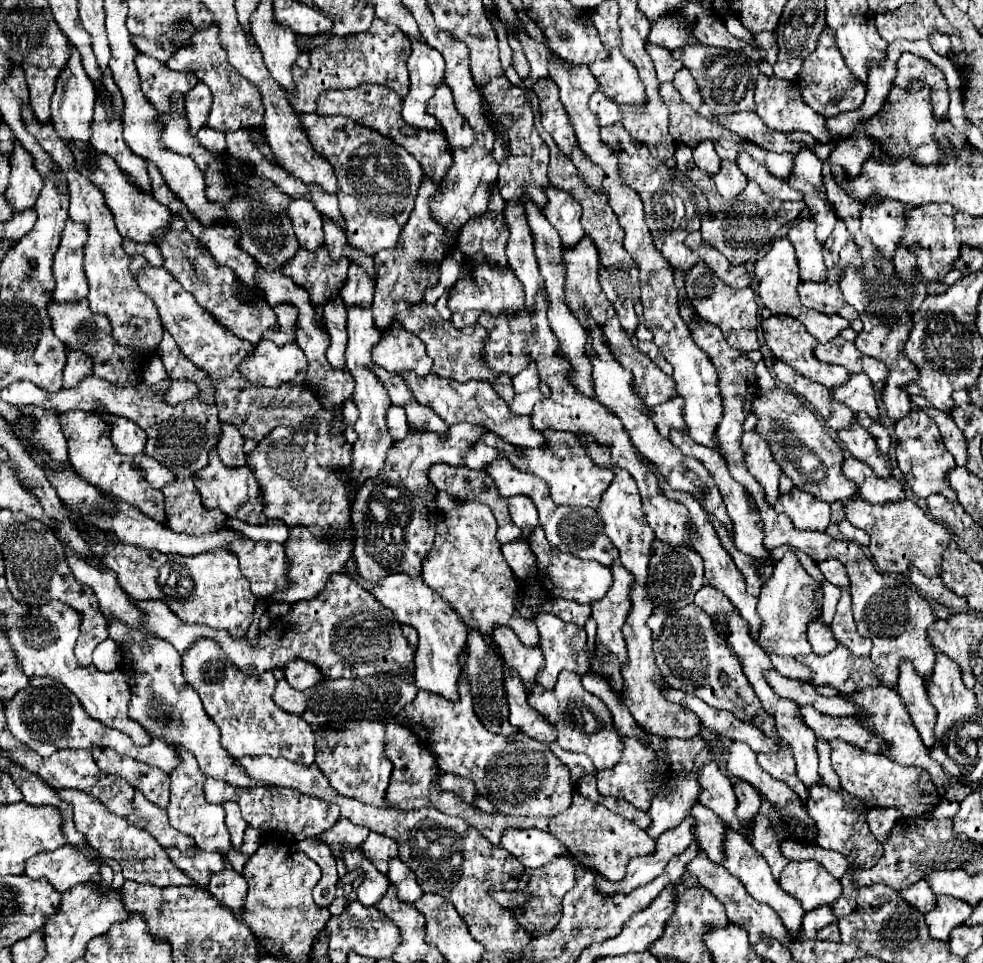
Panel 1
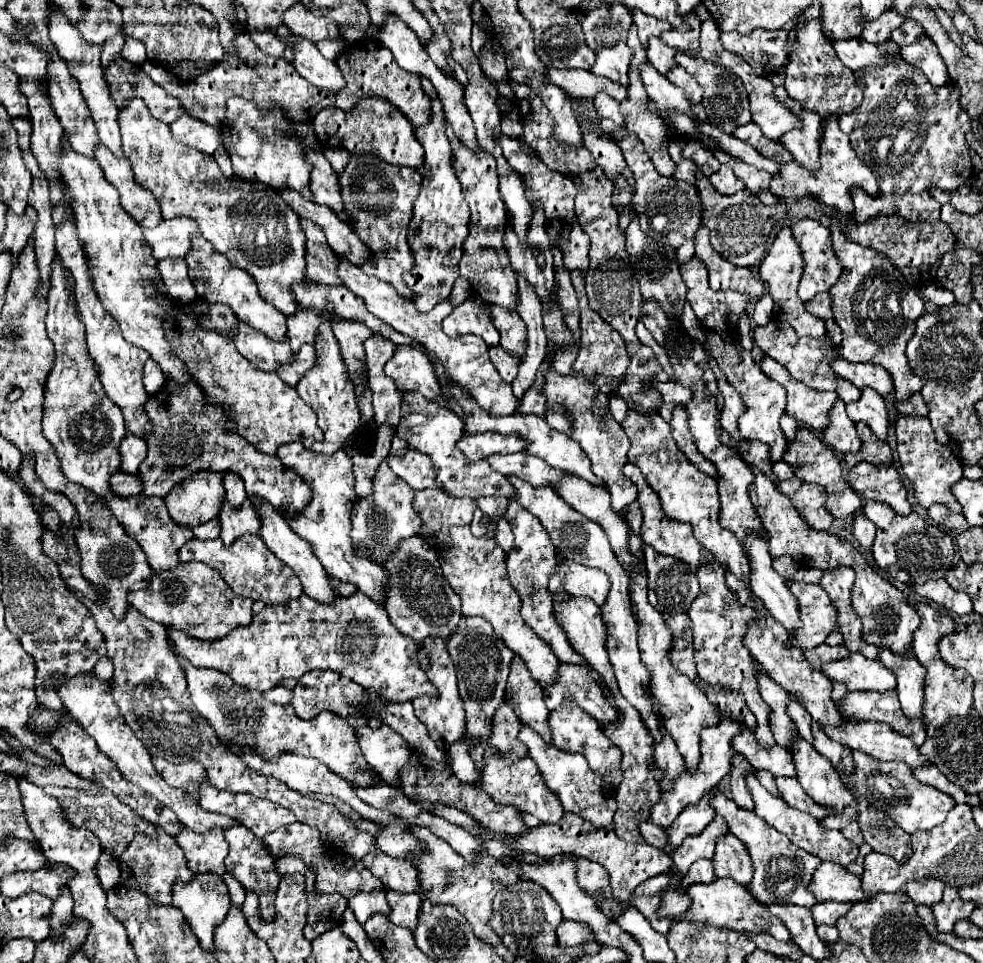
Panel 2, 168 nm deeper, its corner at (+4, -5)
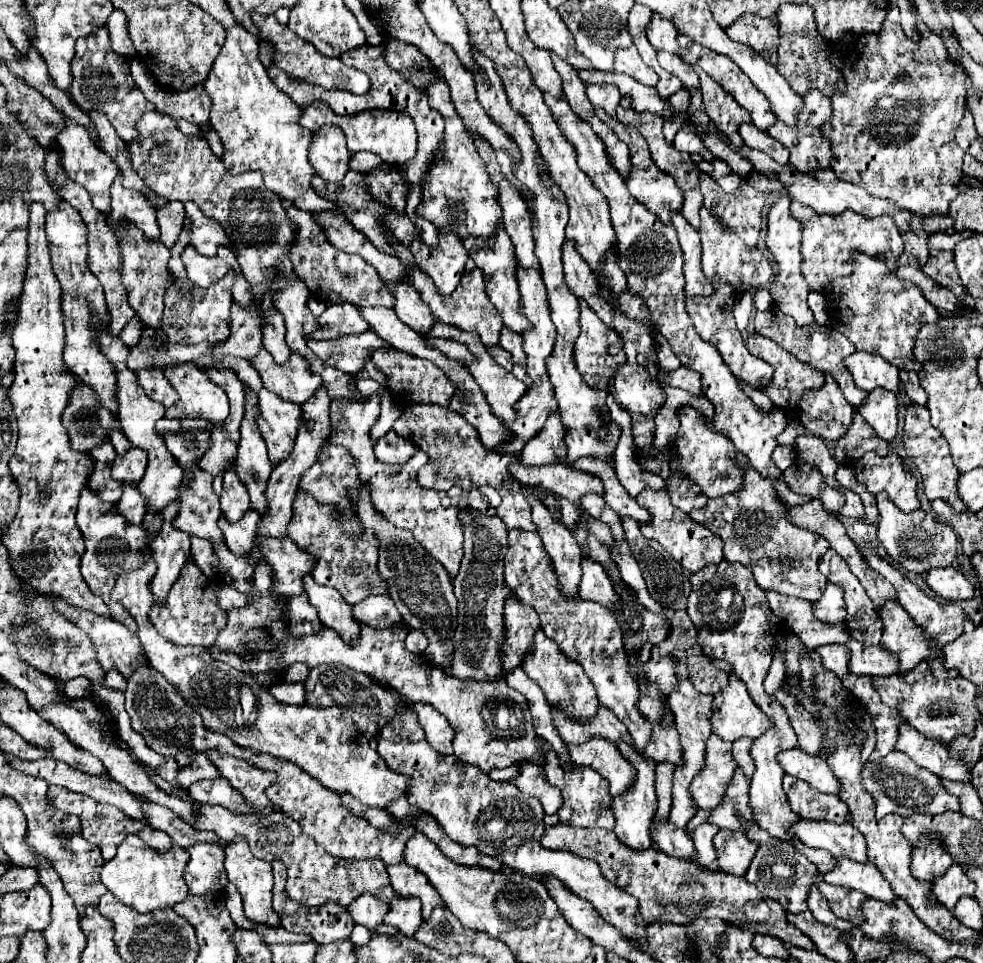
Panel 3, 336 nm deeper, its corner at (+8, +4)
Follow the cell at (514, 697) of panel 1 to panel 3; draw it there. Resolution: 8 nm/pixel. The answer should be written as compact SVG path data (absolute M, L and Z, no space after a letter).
M536 738L538 744L544 748L544 764L542 764L542 770L546 774L546 780L558 788L562 792L562 798L564 798L564 804L558 812L560 820L572 824L572 826L582 826L582 828L606 828L606 830L612 830L614 828L614 814L610 810L610 804L612 804L612 796L608 792L608 782L598 774L594 772L592 768L584 768L584 766L572 766L568 770L564 770L564 766L560 764L556 752L552 752L552 748L548 748L548 744L544 744L544 740Z

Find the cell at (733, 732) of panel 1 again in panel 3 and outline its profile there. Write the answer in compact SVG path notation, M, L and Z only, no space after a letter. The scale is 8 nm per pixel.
M800 748L784 750L780 752L780 766L784 772L812 784L816 790L826 792L826 794L836 794L840 790L838 780L834 778L832 770L828 768L826 760L822 756L810 756L802 752Z

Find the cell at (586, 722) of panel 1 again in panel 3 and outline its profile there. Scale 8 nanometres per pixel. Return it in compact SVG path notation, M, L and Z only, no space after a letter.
M598 736L584 744L572 744L568 752L574 764L590 766L600 776L604 776L610 784L612 796L622 794L636 778L636 770L626 758L620 756L616 744L608 744L608 740L600 740Z

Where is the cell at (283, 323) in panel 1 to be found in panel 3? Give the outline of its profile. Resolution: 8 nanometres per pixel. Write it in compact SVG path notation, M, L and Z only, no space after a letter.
M332 304L318 318L320 328L312 332L314 340L334 340L346 334L360 334L368 330L368 322L360 316L354 304Z

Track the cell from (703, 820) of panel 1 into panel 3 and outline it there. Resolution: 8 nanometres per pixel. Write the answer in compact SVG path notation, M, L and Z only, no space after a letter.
M720 830L714 836L714 848L716 862L722 872L732 876L744 876L750 866L750 860L758 850L758 844L752 842L744 832Z

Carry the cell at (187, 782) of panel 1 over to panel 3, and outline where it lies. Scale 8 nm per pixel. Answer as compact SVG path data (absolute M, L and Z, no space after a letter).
M198 842L188 848L190 860L184 870L184 880L190 894L202 894L210 888L222 890L228 886L228 876L224 872L224 848L216 842Z

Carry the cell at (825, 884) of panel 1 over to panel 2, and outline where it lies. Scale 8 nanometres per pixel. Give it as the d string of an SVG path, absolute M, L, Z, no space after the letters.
M824 861L812 881L812 893L818 901L864 901L868 895L862 891L862 877L850 873L838 863Z

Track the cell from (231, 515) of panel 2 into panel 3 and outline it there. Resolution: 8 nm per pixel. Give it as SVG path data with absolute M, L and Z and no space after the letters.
M246 512L236 524L228 524L224 514L220 518L220 530L224 532L224 540L234 554L246 554L252 548L252 540L256 534L256 524L260 522L258 512Z

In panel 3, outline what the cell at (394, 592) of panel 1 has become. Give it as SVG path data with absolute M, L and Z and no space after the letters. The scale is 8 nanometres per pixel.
M414 704L412 710L416 710L416 718L420 720L420 726L424 728L426 740L432 744L432 748L442 754L452 754L454 732L448 720L444 720L444 716L440 716L440 712L436 712L436 708L430 704Z

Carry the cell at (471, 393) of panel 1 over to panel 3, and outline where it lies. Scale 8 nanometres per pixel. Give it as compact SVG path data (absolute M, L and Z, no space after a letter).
M584 456L576 462L572 462L572 468L578 468L578 470L584 470L584 472L590 472L592 476L600 478L602 484L604 484L604 500L608 502L608 506L618 514L618 516L630 516L634 518L636 522L648 522L650 520L650 514L648 510L640 508L636 504L634 498L630 498L626 494L626 490L620 486L618 478L616 478L616 472L612 466L606 466L604 462L592 458L592 456Z

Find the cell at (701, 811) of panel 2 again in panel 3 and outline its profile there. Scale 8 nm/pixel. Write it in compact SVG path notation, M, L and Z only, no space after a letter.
M714 734L708 738L706 766L702 768L700 776L696 776L696 780L692 780L690 784L690 794L698 810L712 810L720 804L726 784L732 780L732 774L736 770L730 748L730 742L724 742Z

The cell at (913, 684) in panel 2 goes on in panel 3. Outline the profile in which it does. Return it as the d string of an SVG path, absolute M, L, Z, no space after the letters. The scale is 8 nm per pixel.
M886 602L880 610L880 618L884 622L880 646L898 658L900 674L916 668L924 656L934 654L932 646L922 636L922 630L900 604Z

